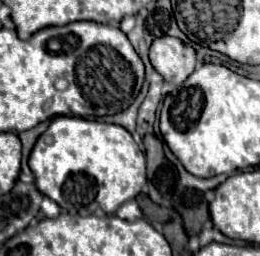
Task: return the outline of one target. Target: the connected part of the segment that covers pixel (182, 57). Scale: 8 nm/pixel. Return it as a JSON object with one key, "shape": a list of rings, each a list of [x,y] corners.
{"shape":[[[158,37],[150,47],[152,67],[172,85],[182,85],[196,65],[196,51],[176,37]]]}

